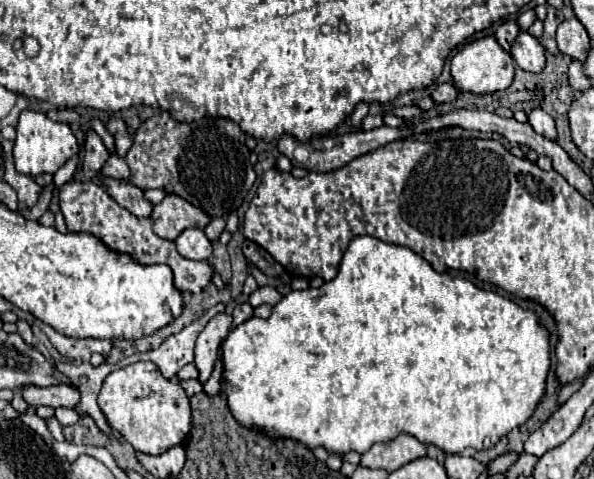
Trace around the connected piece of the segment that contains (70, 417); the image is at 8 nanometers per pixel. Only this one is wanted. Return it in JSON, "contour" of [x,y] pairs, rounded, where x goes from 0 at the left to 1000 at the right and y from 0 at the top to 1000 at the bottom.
{"contour":[[[99,850],[93,854],[93,871],[98,875],[103,889],[108,891],[130,881],[136,866],[126,854]]]}

